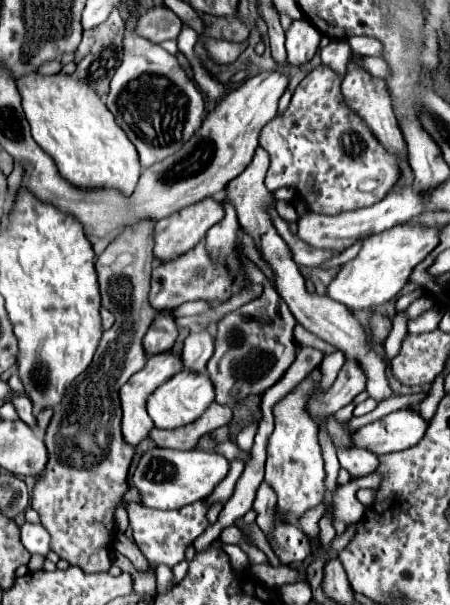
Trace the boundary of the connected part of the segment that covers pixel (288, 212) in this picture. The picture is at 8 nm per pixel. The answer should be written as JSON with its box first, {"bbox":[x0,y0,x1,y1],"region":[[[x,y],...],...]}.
{"bbox":[276,201,298,222],"region":[[[277,201],[276,210],[282,219],[289,222],[297,222],[298,214],[295,208],[286,201]]]}

